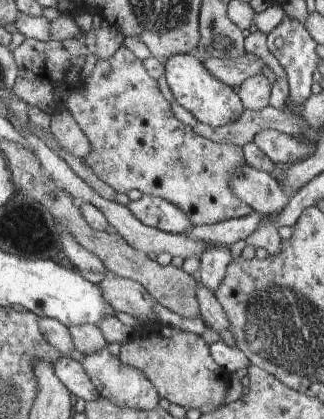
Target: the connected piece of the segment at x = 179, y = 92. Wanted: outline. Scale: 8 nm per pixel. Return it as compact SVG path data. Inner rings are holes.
M194 53L173 54L165 60L166 80L176 101L190 111L198 122L219 127L241 117L243 113L241 96L210 72L202 57Z

